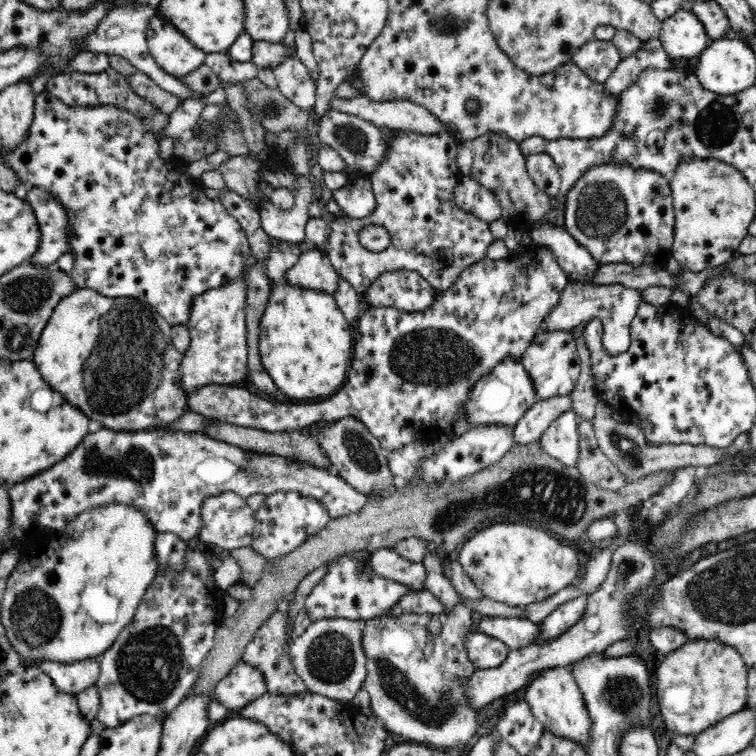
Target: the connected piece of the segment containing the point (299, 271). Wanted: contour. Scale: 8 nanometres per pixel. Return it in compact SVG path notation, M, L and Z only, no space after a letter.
M317 248L301 254L285 281L300 288L310 288L332 295L336 294L341 284L340 276L328 256Z

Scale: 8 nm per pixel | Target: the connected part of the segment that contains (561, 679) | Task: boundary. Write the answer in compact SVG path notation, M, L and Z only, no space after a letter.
M548 667L533 676L526 685L525 701L530 710L546 731L557 736L564 736L568 740L582 742L588 748L588 732L590 732L590 718L584 706L584 699L569 667Z

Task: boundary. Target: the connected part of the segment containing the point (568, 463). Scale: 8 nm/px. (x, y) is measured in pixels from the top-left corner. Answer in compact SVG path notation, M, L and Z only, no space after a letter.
M573 410L564 411L536 440L548 456L559 460L566 468L574 468L578 458L579 419Z

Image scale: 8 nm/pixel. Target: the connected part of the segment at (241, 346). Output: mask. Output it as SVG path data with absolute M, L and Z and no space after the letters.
M245 276L224 287L208 290L196 295L190 308L187 327L190 337L188 348L182 353L180 387L188 397L196 390L210 384L232 386L248 371L248 340L246 339Z

